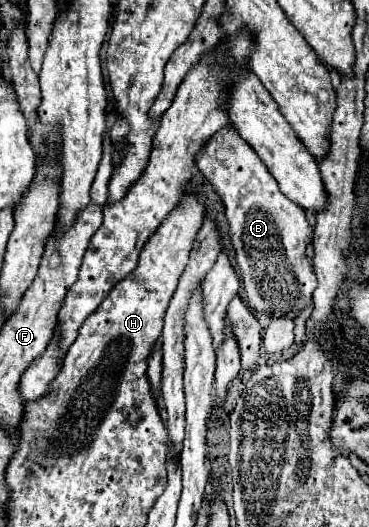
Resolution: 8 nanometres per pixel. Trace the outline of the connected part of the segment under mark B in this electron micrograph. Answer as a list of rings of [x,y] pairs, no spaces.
[[[231,126],[213,134],[197,152],[195,162],[225,202],[235,264],[241,272],[243,298],[249,308],[279,316],[299,314],[311,302],[317,286],[315,272],[305,256],[313,228],[307,224],[303,208],[279,190],[277,180],[263,166],[261,158]]]

